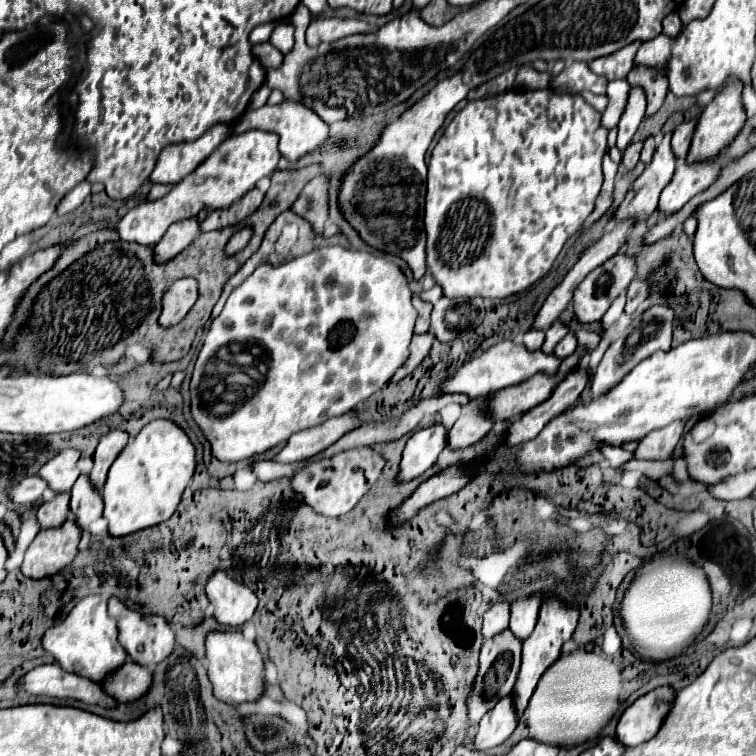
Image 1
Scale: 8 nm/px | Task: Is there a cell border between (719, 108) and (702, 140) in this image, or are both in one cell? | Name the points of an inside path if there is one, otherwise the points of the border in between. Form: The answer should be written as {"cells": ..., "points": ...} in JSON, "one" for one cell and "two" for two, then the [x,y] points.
{"cells":"one","points":[[719,118]]}

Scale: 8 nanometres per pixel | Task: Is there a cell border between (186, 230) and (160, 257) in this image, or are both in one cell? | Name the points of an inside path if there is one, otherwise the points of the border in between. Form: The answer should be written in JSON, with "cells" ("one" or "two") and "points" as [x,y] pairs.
{"cells":"one","points":[[176,247]]}

